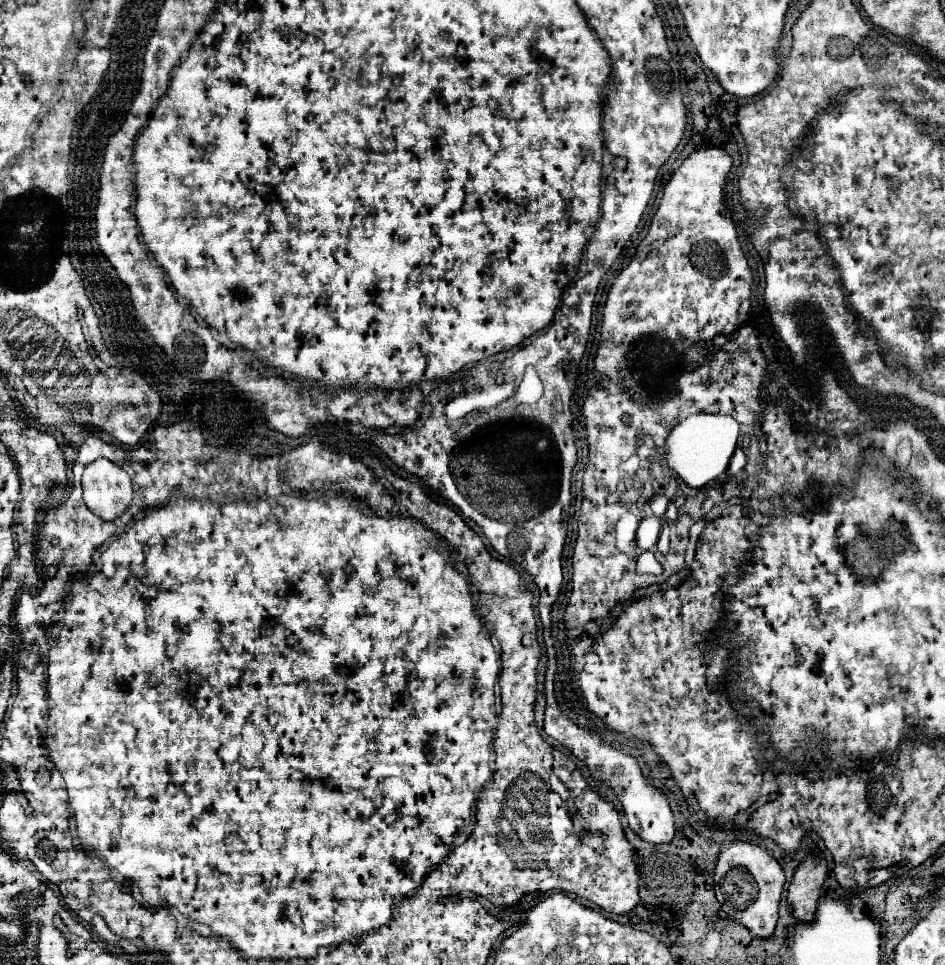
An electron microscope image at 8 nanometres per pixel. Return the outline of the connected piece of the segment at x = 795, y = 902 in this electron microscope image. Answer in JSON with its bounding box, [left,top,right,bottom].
[788,856,828,922]

